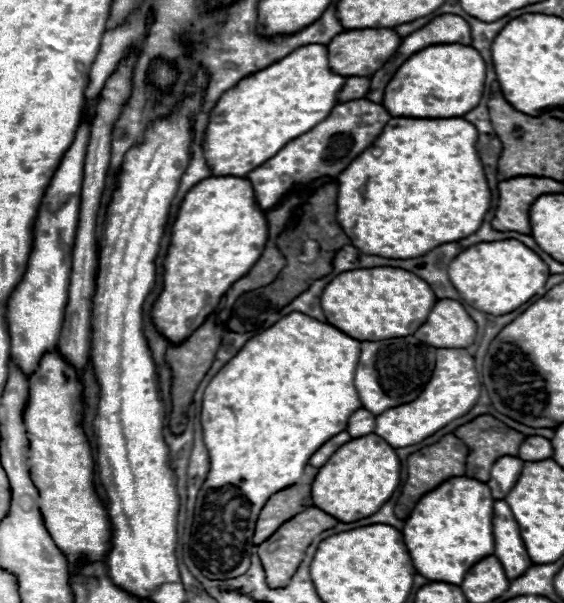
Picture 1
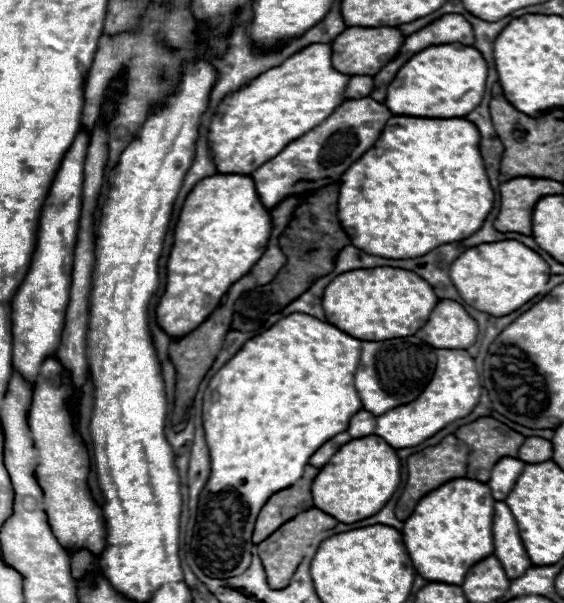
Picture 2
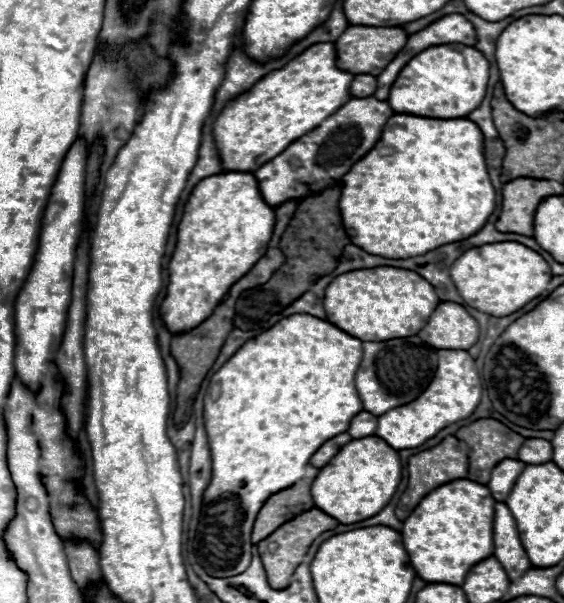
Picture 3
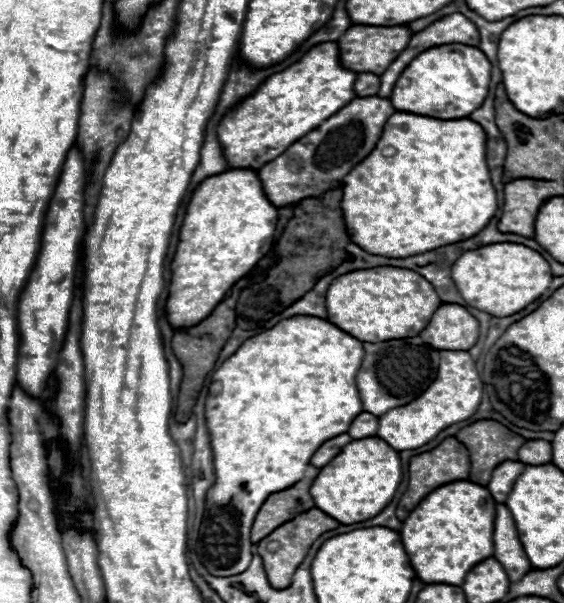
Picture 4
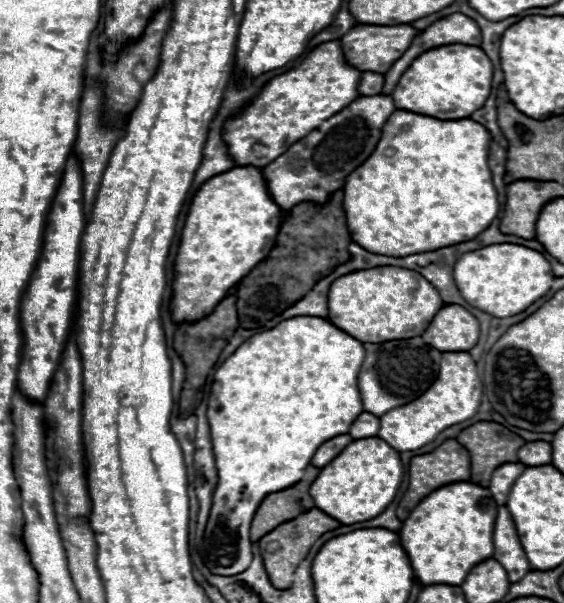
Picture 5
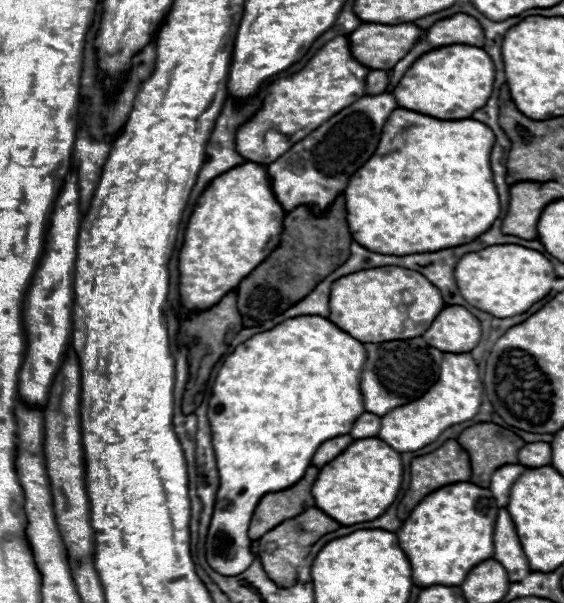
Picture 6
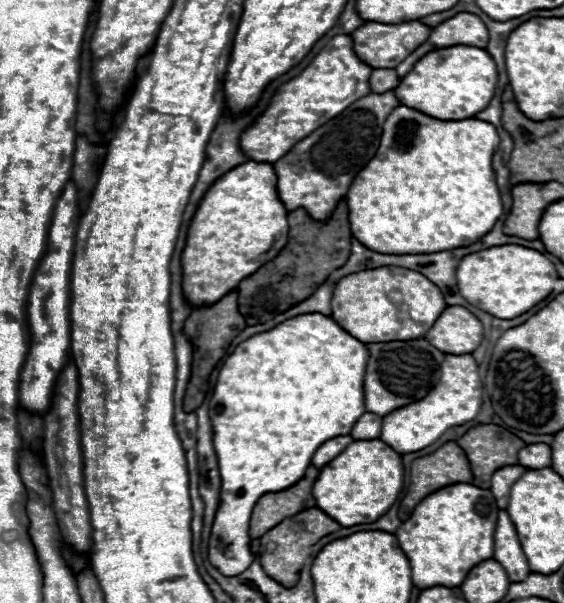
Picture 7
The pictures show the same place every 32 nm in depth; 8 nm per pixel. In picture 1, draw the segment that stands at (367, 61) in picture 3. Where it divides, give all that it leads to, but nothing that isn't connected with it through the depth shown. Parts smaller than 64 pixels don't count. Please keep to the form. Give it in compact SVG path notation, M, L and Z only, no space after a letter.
M344 30L340 38L334 38L328 44L330 68L342 76L372 76L376 74L400 46L400 36L396 30Z

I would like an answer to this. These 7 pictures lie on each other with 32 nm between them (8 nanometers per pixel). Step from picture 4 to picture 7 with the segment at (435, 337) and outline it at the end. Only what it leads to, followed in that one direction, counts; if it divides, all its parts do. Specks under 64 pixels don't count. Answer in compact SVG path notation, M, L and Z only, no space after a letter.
M450 306L426 334L426 340L444 354L472 354L484 340L484 326L466 308Z

